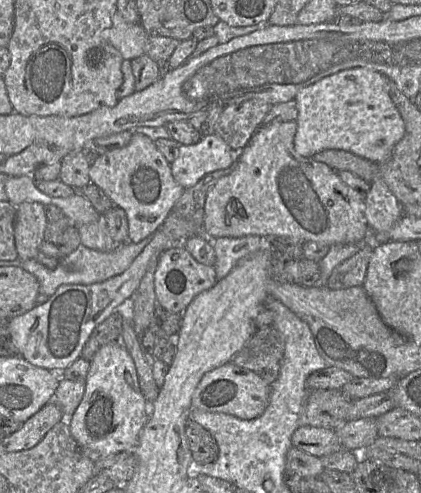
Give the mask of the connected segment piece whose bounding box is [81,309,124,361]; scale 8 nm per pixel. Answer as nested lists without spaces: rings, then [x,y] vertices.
[[[123,309],[116,310],[100,323],[85,343],[81,357],[91,361],[100,347],[110,342],[121,341],[123,315]]]

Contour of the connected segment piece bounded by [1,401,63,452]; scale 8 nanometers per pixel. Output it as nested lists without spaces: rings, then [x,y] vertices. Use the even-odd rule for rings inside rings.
[[[50,401],[25,421],[19,430],[6,436],[1,445],[8,452],[31,449],[41,442],[48,431],[62,419],[61,409]]]

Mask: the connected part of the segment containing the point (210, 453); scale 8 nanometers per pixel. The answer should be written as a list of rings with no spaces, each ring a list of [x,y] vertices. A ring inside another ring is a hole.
[[[189,418],[185,425],[185,434],[194,462],[213,463],[219,454],[217,443],[208,430]]]

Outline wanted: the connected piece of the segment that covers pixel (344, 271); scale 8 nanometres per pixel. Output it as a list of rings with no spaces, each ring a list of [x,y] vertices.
[[[372,241],[364,243],[357,253],[333,269],[326,285],[334,290],[362,286],[373,249]]]

